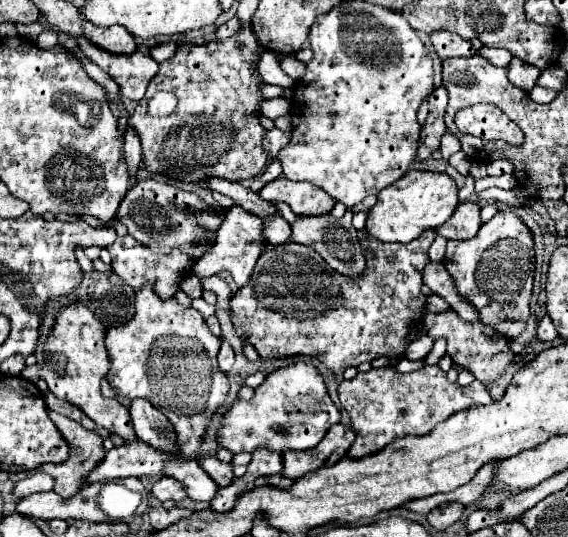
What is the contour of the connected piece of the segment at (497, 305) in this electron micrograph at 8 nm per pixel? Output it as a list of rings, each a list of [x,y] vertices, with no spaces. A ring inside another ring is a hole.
[[[497,213],[469,241],[449,241],[443,265],[453,277],[457,293],[477,309],[481,323],[491,325],[507,339],[515,339],[525,331],[531,315],[529,299],[533,293],[535,251],[531,231],[515,213]]]

